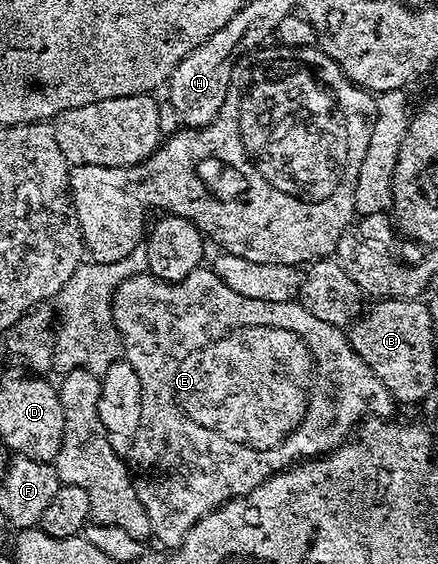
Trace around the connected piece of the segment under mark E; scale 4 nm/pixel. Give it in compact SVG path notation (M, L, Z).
M210 268L190 272L186 280L171 284L159 282L153 274L147 272L135 274L117 288L116 295L112 298L112 322L116 326L117 334L122 336L123 357L130 364L130 368L138 372L138 384L142 384L142 424L138 424L138 432L134 436L130 451L136 495L138 500L142 500L142 508L146 508L146 516L150 516L152 538L164 546L178 548L183 544L188 530L194 528L198 520L226 505L232 498L254 492L254 488L258 488L267 478L272 478L281 470L310 458L319 458L343 446L364 419L375 416L388 420L393 417L394 399L391 392L354 352L354 348L348 343L347 333L341 327L318 320L296 300L267 302L238 296L238 292L226 288L226 284L222 284L222 280Z

